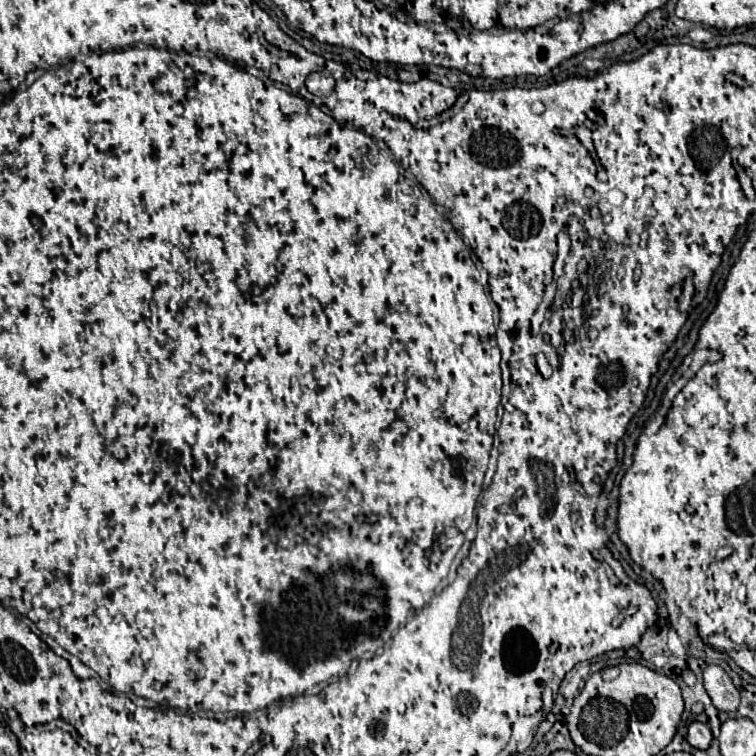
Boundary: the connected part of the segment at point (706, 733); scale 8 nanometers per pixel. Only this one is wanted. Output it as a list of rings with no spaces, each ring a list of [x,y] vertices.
[[[694,721],[688,725],[688,733],[686,733],[686,741],[696,747],[696,749],[708,749],[712,743],[712,731],[708,725]]]

